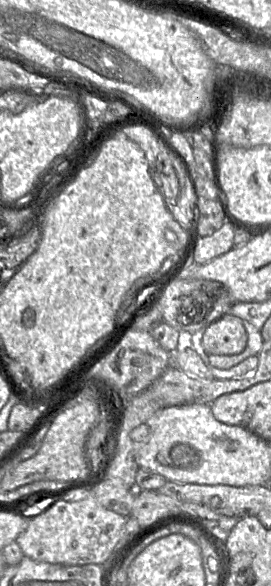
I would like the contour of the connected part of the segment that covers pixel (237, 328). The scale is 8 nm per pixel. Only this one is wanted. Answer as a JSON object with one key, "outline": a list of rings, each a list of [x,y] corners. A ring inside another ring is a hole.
{"outline":[[[225,314],[205,324],[202,346],[208,355],[236,355],[246,347],[248,335],[242,319]]]}

